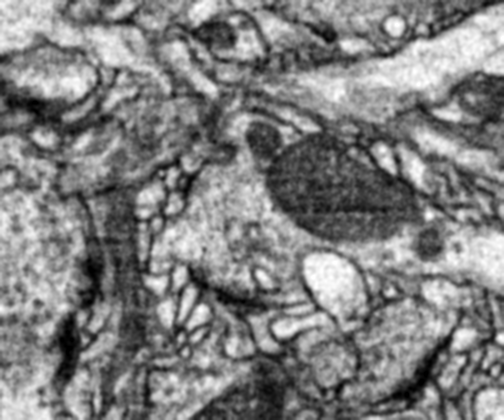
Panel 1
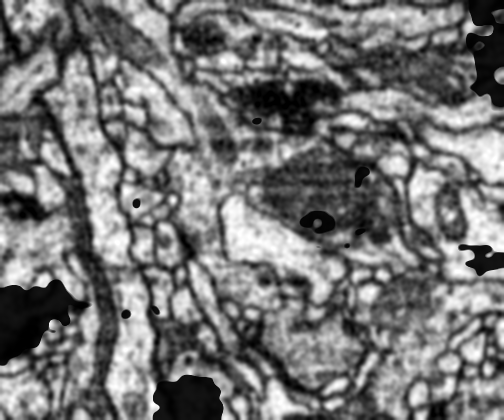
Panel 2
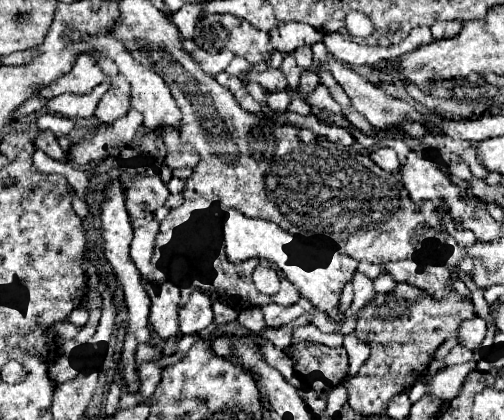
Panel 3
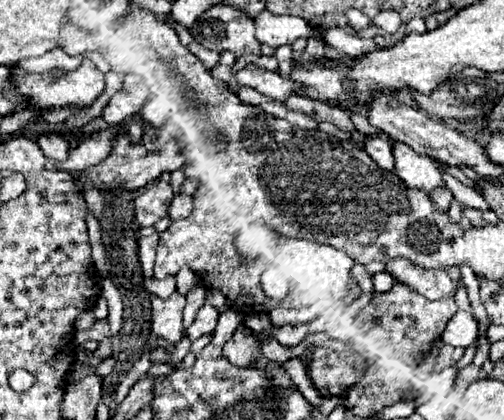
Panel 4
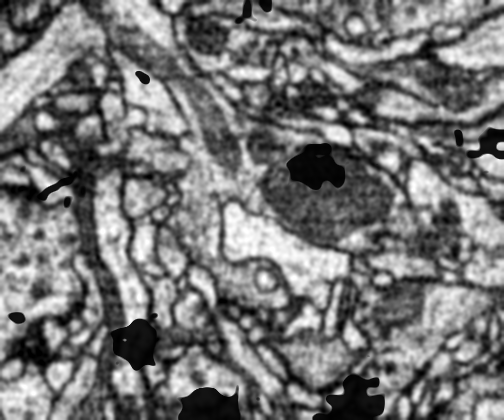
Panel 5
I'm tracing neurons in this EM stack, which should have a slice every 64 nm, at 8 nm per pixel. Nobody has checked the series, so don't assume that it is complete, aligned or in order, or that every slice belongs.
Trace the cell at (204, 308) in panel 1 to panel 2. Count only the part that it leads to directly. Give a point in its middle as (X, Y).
(185, 310)

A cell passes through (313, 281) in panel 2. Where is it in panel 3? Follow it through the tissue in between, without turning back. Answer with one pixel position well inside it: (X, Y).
(320, 273)

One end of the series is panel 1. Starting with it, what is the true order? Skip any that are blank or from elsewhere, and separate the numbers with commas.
1, 4, 3, 5, 2

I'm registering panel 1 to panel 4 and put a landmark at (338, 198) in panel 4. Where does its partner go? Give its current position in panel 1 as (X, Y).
(344, 204)

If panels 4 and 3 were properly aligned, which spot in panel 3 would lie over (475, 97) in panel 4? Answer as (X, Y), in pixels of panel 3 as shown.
(481, 103)

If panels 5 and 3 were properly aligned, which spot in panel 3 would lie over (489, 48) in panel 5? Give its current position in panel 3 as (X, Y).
(489, 48)

